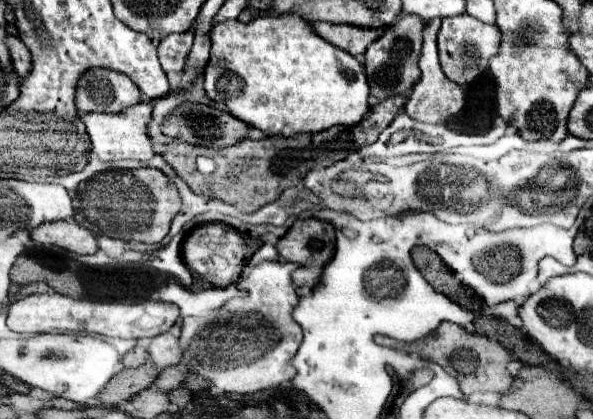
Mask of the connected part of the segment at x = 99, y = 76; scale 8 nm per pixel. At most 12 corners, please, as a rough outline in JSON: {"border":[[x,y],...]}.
{"border":[[83,74],[77,110],[115,114],[141,102],[125,74]]}

